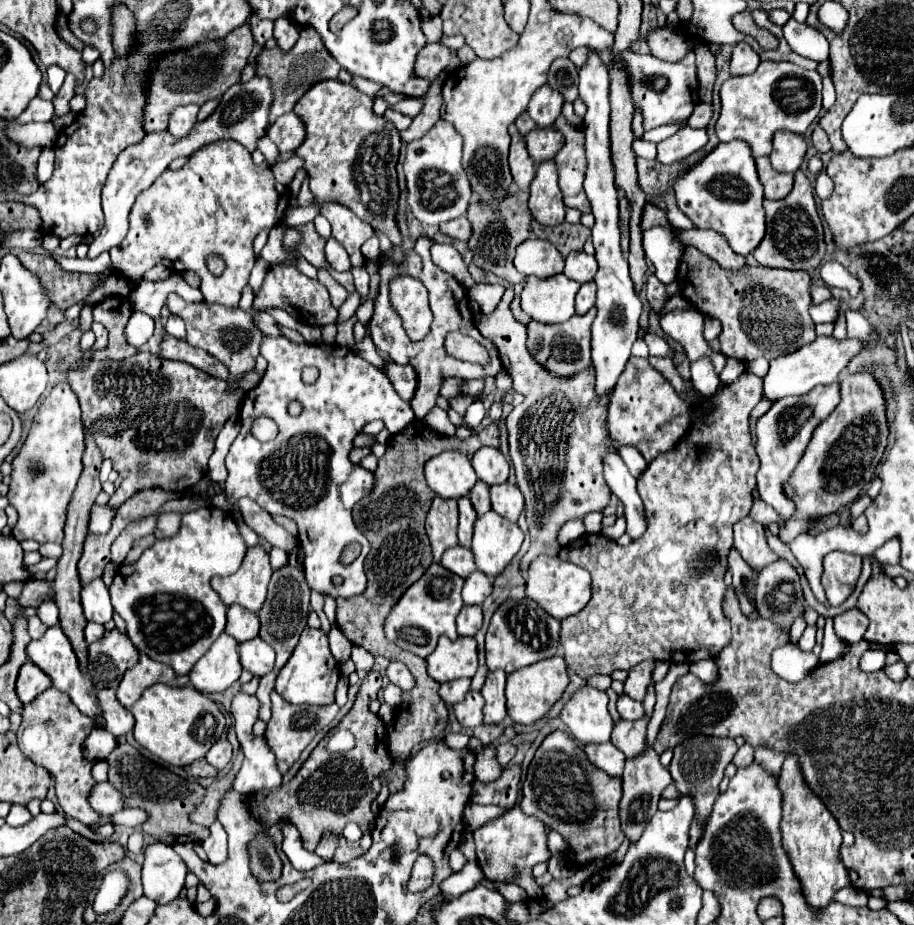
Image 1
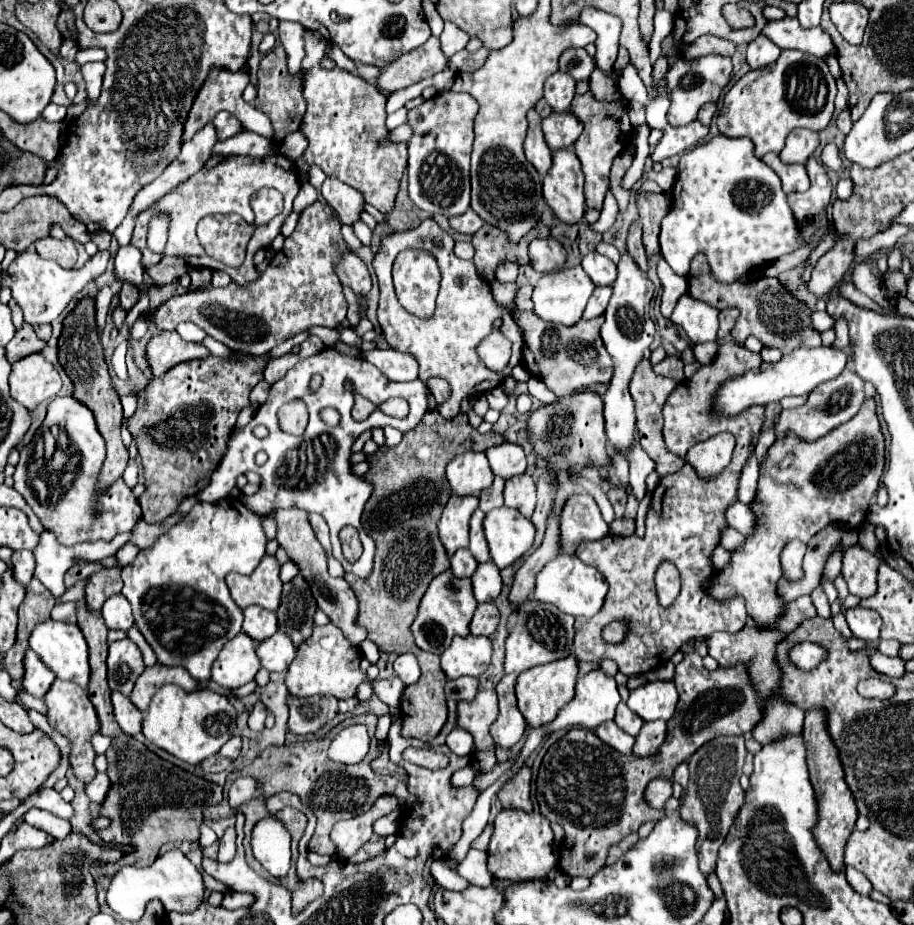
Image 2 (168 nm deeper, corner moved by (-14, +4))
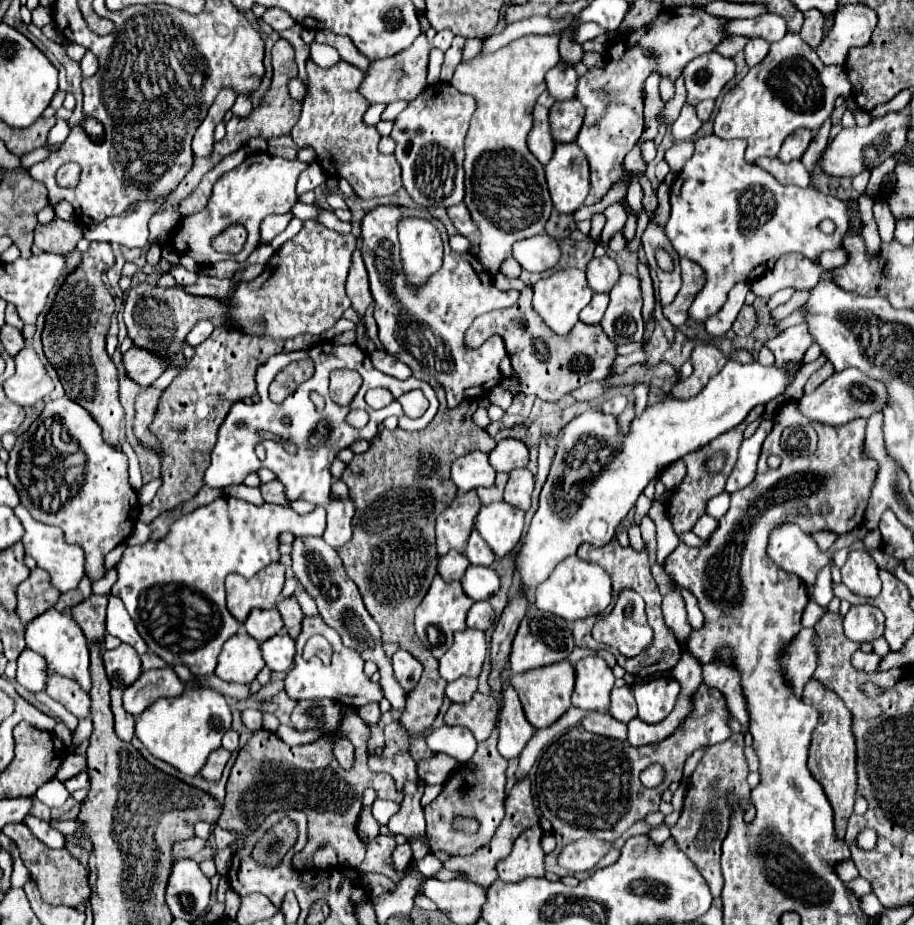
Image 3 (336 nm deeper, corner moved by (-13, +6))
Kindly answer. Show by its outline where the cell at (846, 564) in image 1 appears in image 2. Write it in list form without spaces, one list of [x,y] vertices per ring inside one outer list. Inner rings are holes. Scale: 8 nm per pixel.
[[[852,546],[842,556],[842,576],[848,584],[850,594],[858,598],[868,598],[876,592],[876,572],[880,560],[872,556],[862,546]]]

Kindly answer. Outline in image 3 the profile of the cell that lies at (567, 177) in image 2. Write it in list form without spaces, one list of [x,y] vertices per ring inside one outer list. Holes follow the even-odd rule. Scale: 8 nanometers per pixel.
[[[575,142],[557,144],[545,174],[553,206],[563,214],[573,214],[589,194],[589,162],[583,150]]]

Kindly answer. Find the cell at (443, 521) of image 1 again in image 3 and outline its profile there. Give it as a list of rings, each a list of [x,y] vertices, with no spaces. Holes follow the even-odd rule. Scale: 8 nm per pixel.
[[[459,492],[453,504],[437,516],[437,554],[445,556],[451,548],[457,552],[465,550],[465,542],[473,532],[473,520],[481,508],[477,492]]]

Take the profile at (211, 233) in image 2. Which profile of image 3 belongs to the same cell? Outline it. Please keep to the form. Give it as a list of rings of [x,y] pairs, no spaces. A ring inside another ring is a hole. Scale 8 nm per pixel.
[[[229,226],[223,234],[219,234],[215,240],[213,240],[213,248],[217,252],[231,252],[231,254],[237,254],[243,244],[245,244],[245,238],[247,238],[247,230],[243,226]]]

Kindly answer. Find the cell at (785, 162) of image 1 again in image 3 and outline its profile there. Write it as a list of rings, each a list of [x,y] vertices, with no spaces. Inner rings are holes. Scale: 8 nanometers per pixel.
[[[799,128],[793,134],[789,134],[789,138],[785,138],[785,142],[783,142],[781,150],[779,150],[779,160],[781,162],[799,160],[803,156],[803,152],[807,150],[811,138],[813,138],[813,134],[809,130],[805,130],[805,128]]]

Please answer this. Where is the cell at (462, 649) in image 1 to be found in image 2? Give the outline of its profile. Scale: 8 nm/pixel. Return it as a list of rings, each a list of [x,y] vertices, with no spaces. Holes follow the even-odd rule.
[[[454,636],[452,646],[442,652],[440,664],[448,678],[482,676],[492,658],[492,642],[486,636]]]

